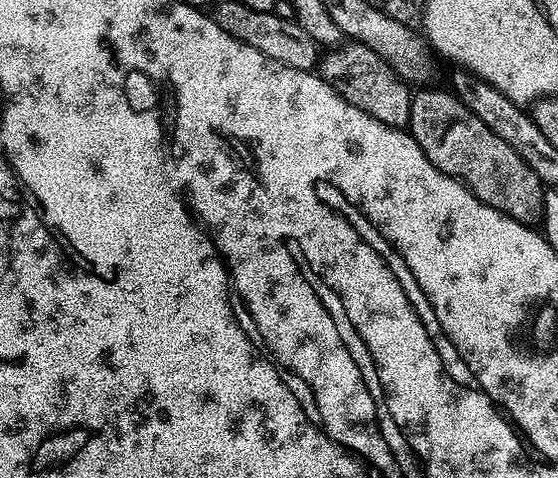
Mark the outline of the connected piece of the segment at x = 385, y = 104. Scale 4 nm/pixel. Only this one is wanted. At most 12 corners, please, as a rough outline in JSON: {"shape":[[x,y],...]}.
{"shape":[[340,43],[317,72],[353,107],[407,129],[413,89],[369,47]]}

